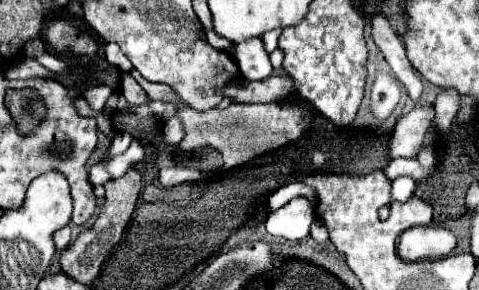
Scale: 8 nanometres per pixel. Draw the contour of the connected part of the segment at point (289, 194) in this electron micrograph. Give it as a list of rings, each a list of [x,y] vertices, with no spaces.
[[[291,182],[291,184],[285,184],[285,186],[277,188],[269,196],[269,210],[281,208],[289,200],[293,200],[295,196],[305,196],[305,198],[309,198],[313,202],[313,194],[309,194],[309,186],[301,186],[301,182]]]

